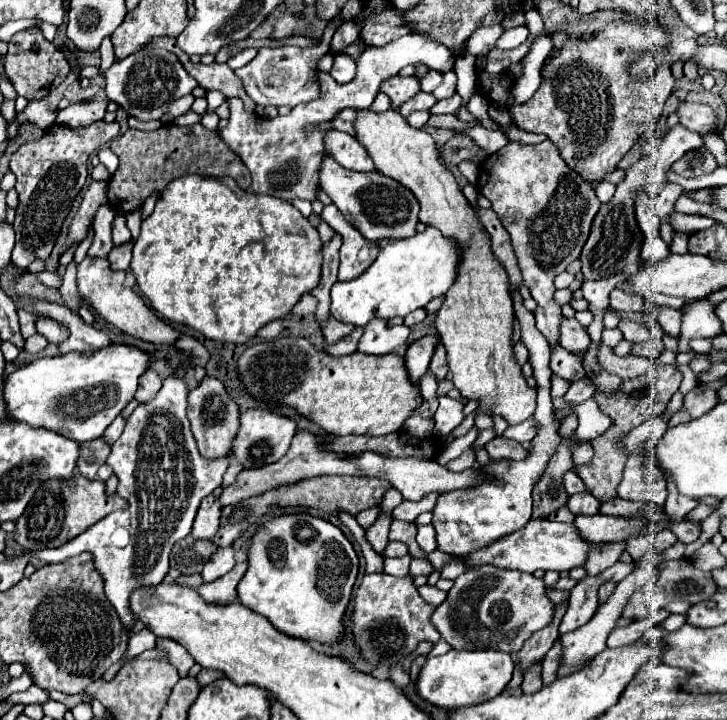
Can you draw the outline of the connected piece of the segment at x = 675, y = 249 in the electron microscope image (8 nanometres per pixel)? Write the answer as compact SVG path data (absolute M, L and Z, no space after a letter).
M675 232L673 236L673 242L671 242L671 248L669 248L673 254L681 254L681 252L687 252L687 234L683 232Z

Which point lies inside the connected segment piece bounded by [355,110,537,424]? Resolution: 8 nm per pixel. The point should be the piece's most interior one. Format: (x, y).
(475, 322)

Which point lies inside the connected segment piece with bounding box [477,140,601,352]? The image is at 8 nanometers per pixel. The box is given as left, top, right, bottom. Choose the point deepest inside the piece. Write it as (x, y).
(547, 209)

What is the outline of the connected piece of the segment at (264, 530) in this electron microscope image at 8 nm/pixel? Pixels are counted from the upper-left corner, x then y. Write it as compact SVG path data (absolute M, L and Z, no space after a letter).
M289 514L271 518L253 536L249 548L249 568L237 586L239 600L249 610L265 616L279 632L301 640L313 640L323 646L337 646L343 640L343 616L359 574L359 560L343 532L323 518L309 514Z

